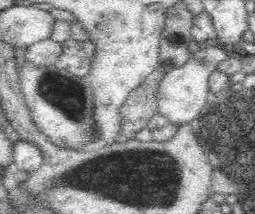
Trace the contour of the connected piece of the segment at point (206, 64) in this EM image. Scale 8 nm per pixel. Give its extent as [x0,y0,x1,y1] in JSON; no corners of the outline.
[153,44,228,126]

